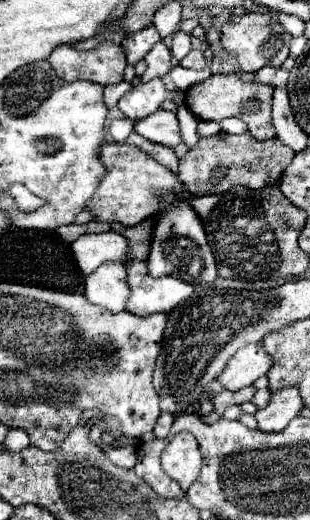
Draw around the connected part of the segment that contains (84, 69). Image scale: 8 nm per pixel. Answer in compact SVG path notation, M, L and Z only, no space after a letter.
M104 40L104 44L98 44L92 52L80 52L62 44L52 50L48 62L66 82L90 80L102 86L122 82L126 68L124 52L118 44L112 44L112 40Z

